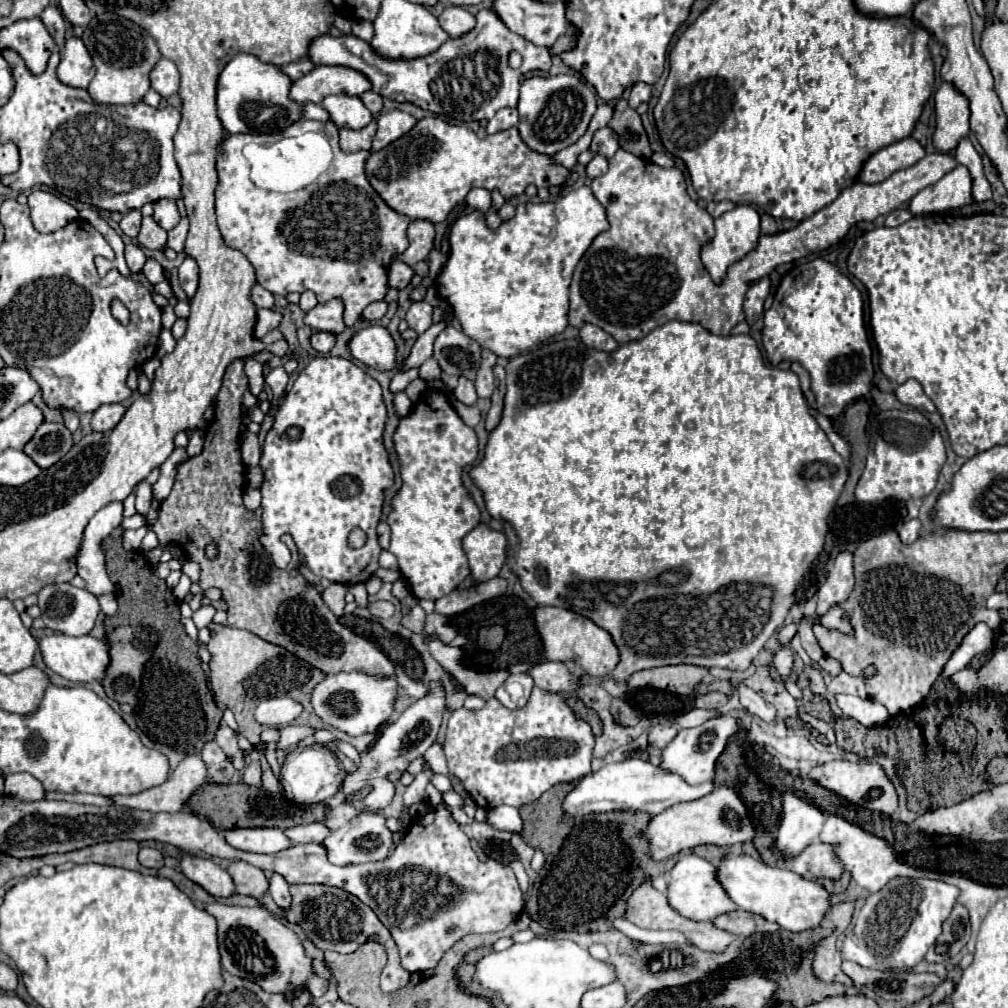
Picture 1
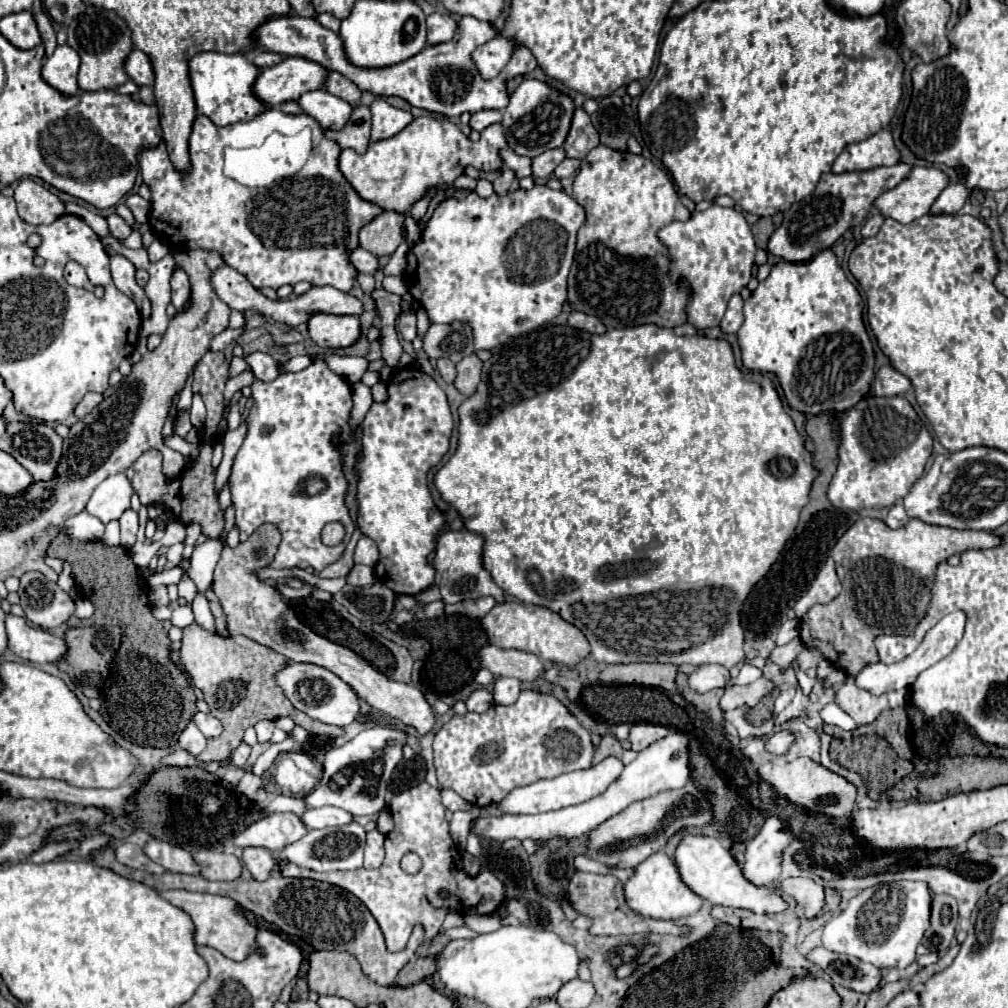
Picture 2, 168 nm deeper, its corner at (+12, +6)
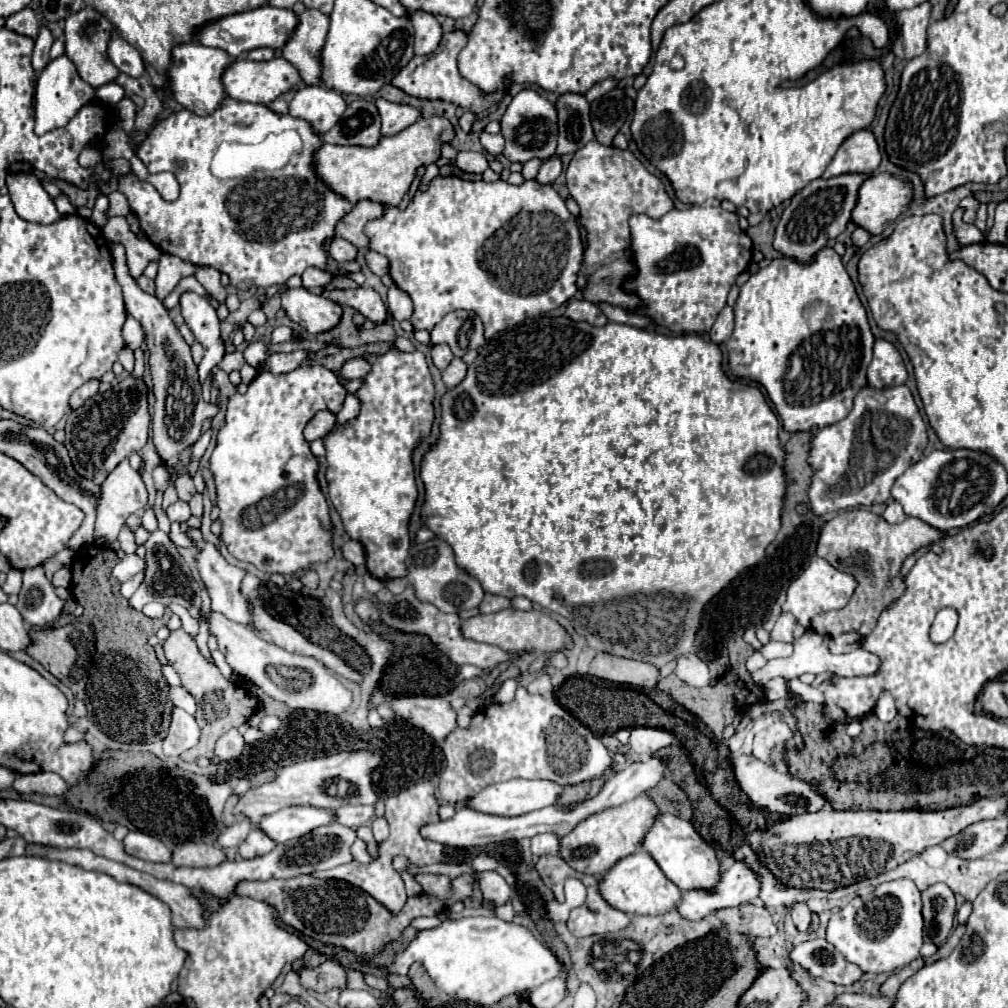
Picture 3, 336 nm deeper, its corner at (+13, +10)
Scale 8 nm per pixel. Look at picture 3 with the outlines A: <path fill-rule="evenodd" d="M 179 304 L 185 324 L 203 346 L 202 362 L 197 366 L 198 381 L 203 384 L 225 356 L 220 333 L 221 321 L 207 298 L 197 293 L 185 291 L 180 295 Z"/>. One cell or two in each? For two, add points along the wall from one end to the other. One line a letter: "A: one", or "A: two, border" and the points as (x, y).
A: one

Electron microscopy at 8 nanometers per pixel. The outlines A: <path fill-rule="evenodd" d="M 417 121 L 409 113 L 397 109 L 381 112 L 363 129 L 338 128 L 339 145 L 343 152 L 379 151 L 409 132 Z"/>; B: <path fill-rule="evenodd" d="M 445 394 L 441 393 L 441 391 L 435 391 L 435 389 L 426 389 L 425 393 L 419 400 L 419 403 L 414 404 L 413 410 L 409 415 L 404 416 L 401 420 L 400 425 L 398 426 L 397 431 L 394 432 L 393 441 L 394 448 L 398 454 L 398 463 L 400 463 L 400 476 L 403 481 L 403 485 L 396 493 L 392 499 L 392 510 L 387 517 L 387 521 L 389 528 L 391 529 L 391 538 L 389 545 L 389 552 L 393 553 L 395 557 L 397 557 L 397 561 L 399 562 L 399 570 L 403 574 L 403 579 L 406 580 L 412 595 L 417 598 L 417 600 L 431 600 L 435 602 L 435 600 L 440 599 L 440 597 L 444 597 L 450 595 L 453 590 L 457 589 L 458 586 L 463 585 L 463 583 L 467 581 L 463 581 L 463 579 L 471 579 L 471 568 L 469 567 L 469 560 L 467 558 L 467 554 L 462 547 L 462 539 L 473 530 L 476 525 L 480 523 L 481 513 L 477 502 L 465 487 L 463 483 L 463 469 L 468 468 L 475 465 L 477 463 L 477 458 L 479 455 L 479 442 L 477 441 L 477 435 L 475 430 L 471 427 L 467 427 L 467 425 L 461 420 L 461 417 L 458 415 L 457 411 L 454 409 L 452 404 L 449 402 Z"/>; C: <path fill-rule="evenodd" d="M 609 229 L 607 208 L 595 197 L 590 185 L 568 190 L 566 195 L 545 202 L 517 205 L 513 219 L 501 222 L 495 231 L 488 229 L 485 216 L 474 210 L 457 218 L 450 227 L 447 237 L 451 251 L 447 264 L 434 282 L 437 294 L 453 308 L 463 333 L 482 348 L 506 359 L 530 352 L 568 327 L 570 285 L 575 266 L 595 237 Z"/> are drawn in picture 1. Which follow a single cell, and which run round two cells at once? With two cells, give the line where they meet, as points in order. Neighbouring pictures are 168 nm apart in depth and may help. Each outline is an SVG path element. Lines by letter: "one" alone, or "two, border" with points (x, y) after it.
A: two, border (375, 119), (376, 131), (371, 140), (370, 150)
B: one
C: one

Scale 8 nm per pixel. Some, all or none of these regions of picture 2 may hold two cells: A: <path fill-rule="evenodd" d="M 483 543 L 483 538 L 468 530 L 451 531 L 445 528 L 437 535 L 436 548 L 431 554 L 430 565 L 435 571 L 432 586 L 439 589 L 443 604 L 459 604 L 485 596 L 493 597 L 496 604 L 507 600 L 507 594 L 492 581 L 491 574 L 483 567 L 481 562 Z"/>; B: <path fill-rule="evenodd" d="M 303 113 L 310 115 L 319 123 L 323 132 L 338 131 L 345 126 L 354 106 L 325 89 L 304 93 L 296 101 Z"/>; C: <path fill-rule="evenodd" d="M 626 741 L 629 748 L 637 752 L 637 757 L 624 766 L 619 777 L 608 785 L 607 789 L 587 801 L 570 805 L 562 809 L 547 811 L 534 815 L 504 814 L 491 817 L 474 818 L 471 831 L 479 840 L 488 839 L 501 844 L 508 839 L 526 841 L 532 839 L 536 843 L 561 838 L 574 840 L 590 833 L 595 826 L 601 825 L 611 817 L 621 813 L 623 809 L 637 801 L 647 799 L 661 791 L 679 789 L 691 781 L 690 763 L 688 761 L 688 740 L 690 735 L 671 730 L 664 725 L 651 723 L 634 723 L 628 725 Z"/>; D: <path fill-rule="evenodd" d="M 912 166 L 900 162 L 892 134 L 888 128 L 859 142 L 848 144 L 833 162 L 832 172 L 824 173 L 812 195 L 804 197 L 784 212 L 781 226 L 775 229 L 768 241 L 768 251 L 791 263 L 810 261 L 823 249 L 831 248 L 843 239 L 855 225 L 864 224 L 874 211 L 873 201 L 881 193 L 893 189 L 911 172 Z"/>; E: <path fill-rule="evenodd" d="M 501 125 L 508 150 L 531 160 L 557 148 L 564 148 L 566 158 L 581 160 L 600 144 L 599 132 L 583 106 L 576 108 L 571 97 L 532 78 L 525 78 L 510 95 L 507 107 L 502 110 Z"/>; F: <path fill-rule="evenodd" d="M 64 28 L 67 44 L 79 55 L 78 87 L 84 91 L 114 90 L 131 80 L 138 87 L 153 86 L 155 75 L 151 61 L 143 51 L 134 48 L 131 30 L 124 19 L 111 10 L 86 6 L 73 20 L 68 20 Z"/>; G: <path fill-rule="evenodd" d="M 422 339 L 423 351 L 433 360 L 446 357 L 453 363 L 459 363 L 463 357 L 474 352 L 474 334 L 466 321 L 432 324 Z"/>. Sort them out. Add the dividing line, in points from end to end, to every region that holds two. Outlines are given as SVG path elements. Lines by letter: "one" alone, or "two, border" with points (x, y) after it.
A: one
B: one
C: two, border (672, 731), (654, 742), (637, 752)
D: two, border (900, 162), (890, 166), (881, 165), (866, 170), (831, 172)
E: two, border (576, 108), (572, 113), (568, 133), (564, 138), (562, 147)
F: two, border (133, 47), (123, 62), (124, 71), (129, 79)
G: one

